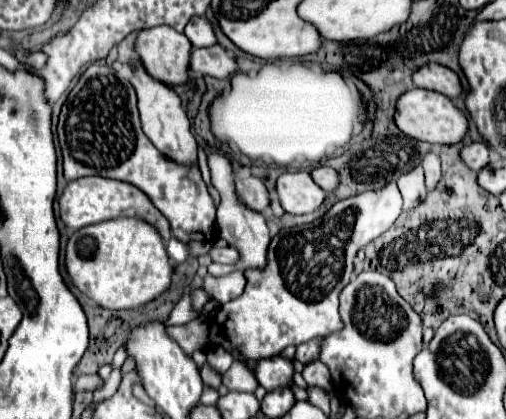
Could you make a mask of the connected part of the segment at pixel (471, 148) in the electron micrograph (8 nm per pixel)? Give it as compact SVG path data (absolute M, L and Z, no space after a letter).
M469 143L459 151L463 163L471 167L471 171L481 171L489 161L489 149L485 143Z

